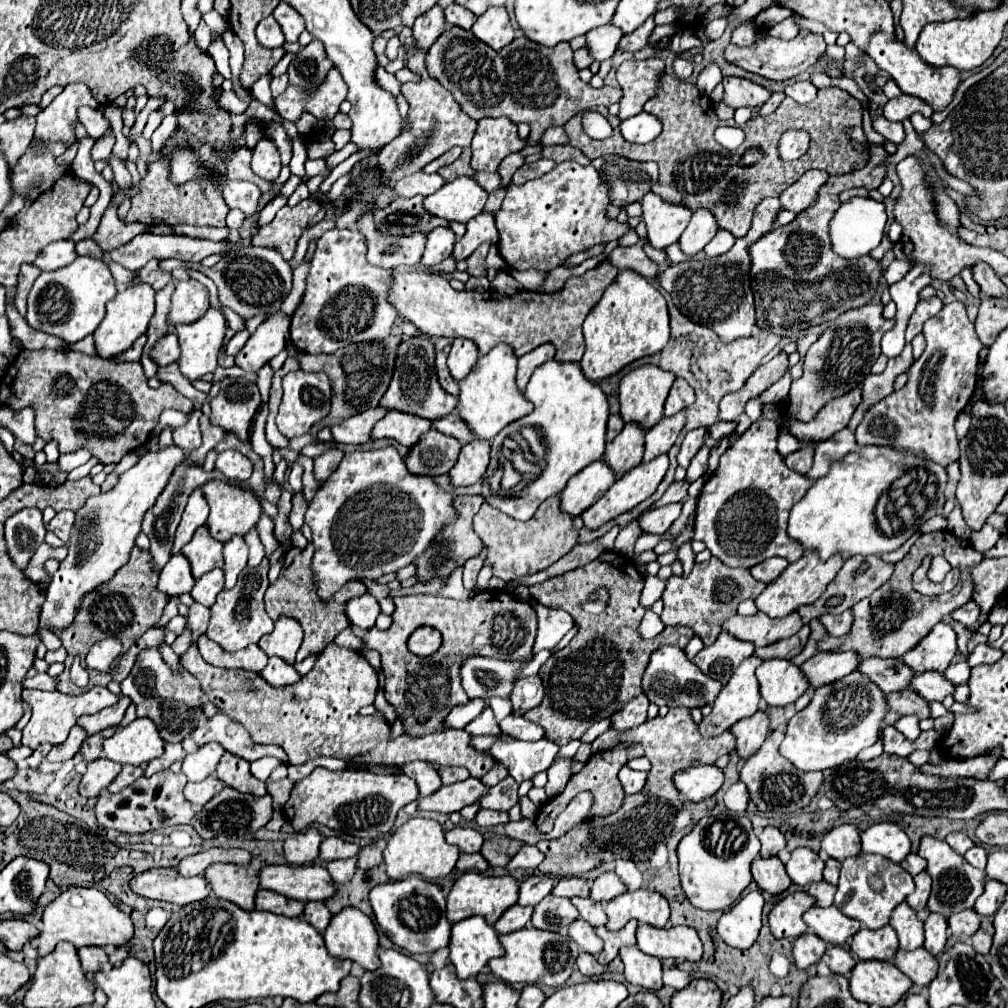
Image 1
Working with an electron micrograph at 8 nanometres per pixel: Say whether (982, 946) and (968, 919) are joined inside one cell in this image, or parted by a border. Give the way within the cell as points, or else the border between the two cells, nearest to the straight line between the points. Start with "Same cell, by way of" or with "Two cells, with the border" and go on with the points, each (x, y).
Two cells, with the border (969, 940), (972, 938), (972, 935), (974, 935), (974, 933), (976, 933), (976, 931), (980, 929), (982, 920)

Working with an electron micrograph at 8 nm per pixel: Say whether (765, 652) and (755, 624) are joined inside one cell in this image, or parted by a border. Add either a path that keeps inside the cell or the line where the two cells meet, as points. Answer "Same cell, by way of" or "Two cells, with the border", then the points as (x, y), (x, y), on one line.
Two cells, with the border (757, 648), (767, 647), (772, 643), (776, 643), (776, 641), (792, 637), (792, 635), (800, 631), (803, 624)

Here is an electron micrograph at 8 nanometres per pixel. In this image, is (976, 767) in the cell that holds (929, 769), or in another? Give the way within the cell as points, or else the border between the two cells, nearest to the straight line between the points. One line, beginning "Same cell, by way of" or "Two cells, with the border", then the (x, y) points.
Same cell, by way of (953, 768)

